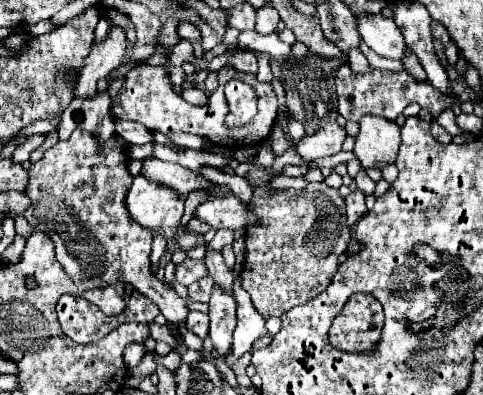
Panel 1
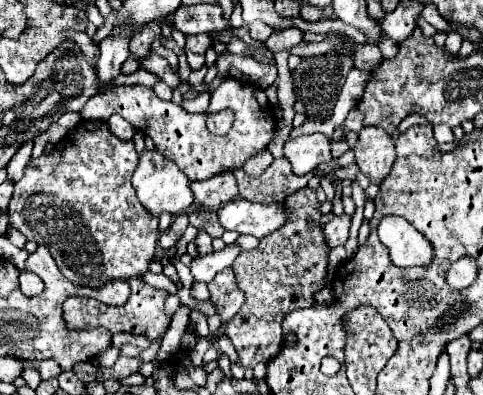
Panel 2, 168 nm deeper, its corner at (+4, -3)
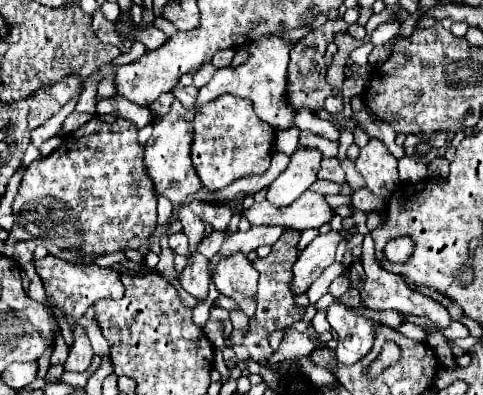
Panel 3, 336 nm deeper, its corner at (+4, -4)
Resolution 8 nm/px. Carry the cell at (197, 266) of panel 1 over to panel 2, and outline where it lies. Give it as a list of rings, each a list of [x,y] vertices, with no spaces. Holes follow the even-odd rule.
[[[234,242],[234,244],[228,244],[220,252],[212,252],[212,254],[206,254],[206,256],[196,256],[190,264],[194,282],[208,284],[218,272],[222,272],[224,268],[230,268],[240,252],[242,252],[240,246]]]

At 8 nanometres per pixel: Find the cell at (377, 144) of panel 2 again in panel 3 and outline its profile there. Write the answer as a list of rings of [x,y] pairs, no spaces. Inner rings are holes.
[[[370,139],[356,159],[356,169],[364,177],[366,187],[378,197],[390,197],[398,187],[398,159],[380,139]]]

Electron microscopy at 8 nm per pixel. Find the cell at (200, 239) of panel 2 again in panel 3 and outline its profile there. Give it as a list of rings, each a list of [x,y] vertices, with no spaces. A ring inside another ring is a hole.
[[[188,205],[180,207],[178,217],[180,217],[182,225],[184,225],[182,231],[186,233],[186,237],[190,241],[190,255],[198,255],[198,245],[204,239],[204,223],[202,223],[202,219],[196,217]]]

